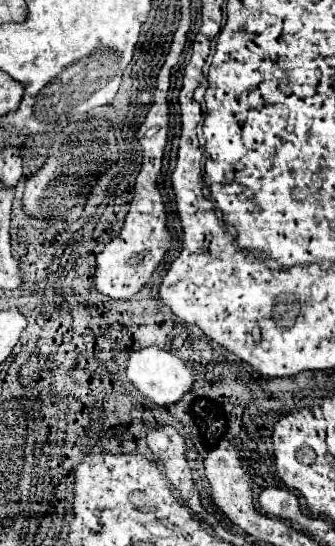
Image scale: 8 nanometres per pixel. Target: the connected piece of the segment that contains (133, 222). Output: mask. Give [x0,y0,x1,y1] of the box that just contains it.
[92,80,170,300]

